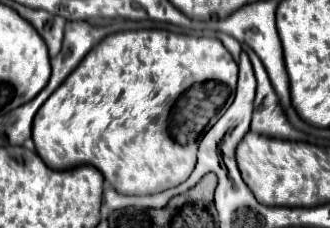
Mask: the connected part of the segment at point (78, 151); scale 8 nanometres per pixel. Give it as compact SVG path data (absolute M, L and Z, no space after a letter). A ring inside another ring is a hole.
M159 29L121 31L107 35L97 47L91 49L91 53L87 53L87 57L79 63L79 67L61 83L61 87L37 111L33 119L35 149L43 157L43 163L51 169L63 171L73 169L77 165L95 165L103 173L105 181L117 193L123 195L161 193L165 189L181 185L191 175L197 161L197 147L181 147L169 137L167 133L169 111L175 101L185 101L187 95L219 89L207 81L221 81L231 89L235 89L237 83L237 63L233 61L231 53L223 47L219 39L191 37Z

